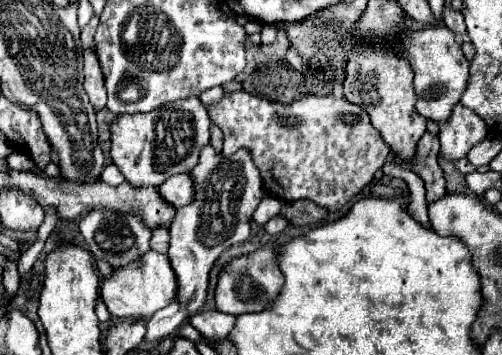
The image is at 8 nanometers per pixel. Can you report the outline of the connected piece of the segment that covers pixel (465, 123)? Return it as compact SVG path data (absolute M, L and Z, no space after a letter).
M458 102L448 122L440 126L440 156L444 156L446 160L464 158L472 146L486 138L486 134L486 122L480 120L476 112Z

